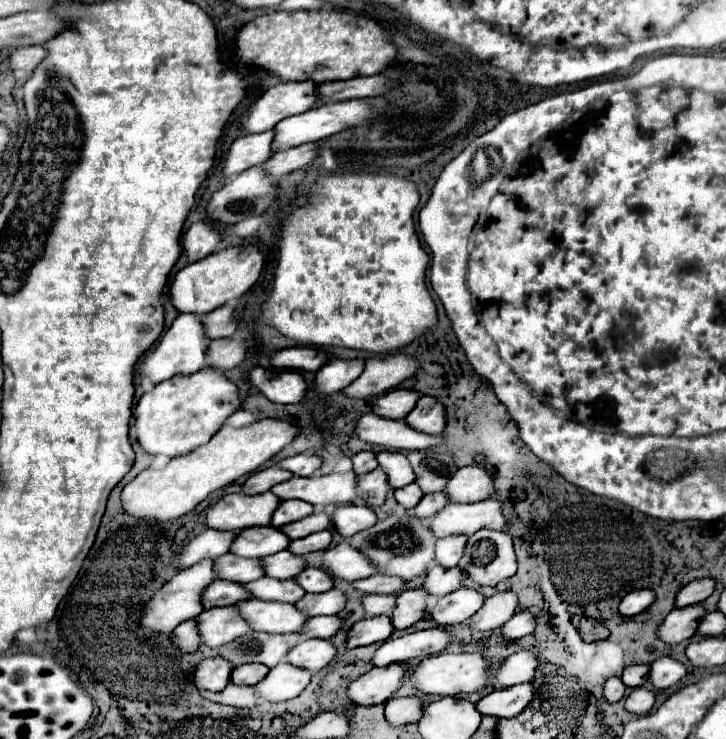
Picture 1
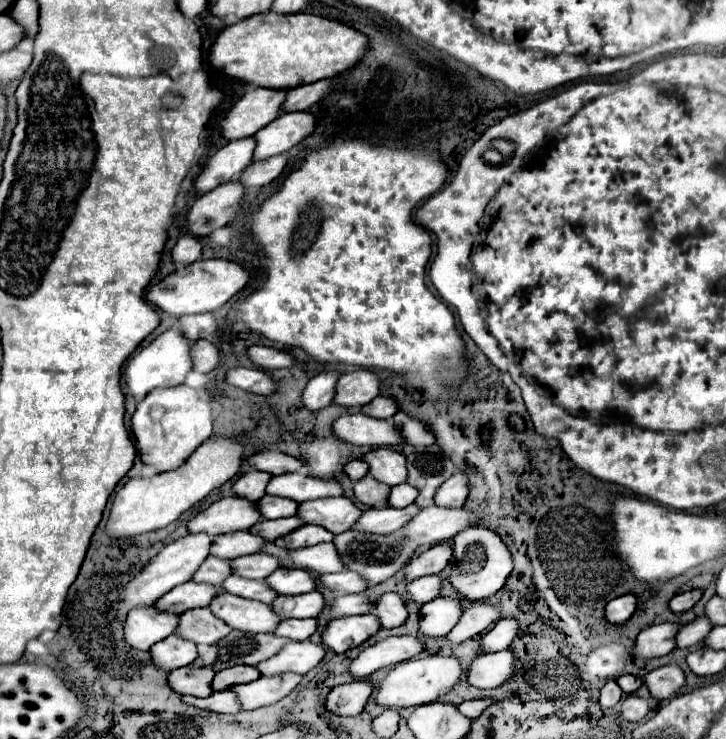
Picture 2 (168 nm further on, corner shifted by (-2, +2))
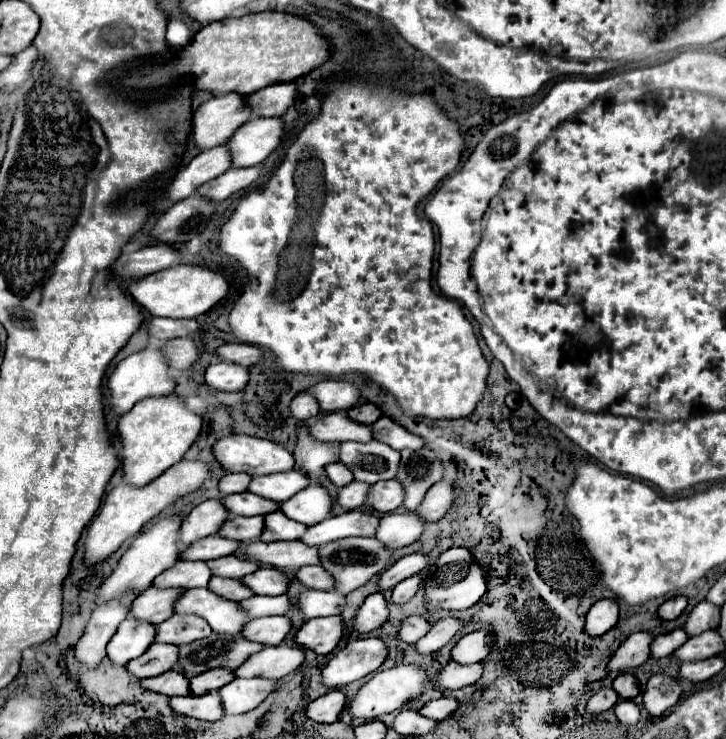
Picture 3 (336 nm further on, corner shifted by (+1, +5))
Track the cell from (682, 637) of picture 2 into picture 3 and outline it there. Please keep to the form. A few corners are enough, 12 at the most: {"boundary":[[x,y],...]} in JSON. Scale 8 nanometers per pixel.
{"boundary":[[683,629],[657,635],[651,643],[651,657],[671,655],[687,641]]}

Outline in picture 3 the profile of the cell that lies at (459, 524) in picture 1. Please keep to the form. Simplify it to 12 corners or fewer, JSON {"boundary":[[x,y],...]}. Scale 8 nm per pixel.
{"boundary":[[387,513],[375,537],[387,547],[411,545],[423,533],[415,513]]}

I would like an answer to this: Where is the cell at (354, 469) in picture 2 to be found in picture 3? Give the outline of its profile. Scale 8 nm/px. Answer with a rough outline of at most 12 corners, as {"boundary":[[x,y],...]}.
{"boundary":[[339,461],[327,465],[327,477],[335,487],[345,487],[353,475]]}

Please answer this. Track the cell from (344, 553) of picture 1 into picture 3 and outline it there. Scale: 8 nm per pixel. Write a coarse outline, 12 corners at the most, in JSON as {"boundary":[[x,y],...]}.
{"boundary":[[253,541],[245,557],[275,569],[317,565],[301,541]]}

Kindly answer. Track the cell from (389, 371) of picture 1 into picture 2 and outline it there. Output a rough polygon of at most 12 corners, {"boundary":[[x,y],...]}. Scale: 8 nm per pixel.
{"boundary":[[364,368],[336,384],[336,404],[364,406],[380,394],[380,378]]}

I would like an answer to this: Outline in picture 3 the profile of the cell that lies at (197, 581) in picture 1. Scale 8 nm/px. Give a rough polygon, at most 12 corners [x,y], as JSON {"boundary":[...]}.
{"boundary":[[127,617],[107,643],[117,665],[147,651],[155,627]]}

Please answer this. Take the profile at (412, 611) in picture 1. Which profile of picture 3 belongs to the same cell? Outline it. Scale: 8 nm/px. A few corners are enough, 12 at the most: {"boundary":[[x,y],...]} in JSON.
{"boundary":[[373,593],[355,613],[357,633],[381,627],[389,615],[383,593]]}

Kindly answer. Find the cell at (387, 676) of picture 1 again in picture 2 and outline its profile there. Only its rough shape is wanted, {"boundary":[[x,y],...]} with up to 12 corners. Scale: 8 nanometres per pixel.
{"boundary":[[354,680],[336,686],[326,708],[340,716],[364,710],[374,684]]}

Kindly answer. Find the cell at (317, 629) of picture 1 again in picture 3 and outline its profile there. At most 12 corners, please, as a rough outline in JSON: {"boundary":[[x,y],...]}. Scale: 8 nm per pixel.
{"boundary":[[287,617],[247,621],[241,635],[279,645],[289,633]]}

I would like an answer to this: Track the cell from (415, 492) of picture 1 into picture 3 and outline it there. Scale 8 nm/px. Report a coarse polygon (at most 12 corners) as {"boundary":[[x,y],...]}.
{"boundary":[[397,479],[369,489],[365,507],[391,513],[401,507],[403,493]]}

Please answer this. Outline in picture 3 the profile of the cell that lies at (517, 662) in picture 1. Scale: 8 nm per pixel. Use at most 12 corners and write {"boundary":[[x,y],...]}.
{"boundary":[[449,661],[435,677],[439,689],[461,689],[483,675],[483,663]]}

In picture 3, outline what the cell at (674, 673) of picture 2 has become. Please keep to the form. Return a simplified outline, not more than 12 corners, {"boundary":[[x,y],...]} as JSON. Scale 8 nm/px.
{"boundary":[[667,673],[653,675],[643,693],[651,717],[663,717],[681,697]]}

